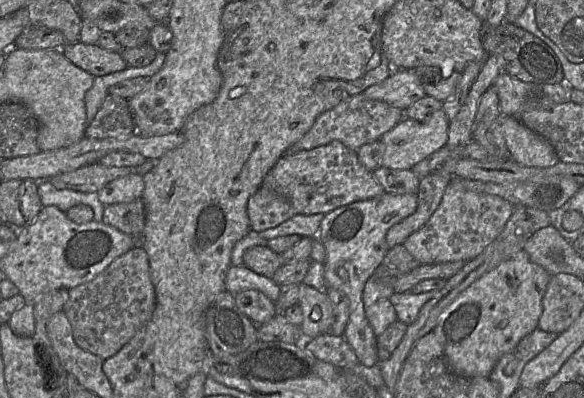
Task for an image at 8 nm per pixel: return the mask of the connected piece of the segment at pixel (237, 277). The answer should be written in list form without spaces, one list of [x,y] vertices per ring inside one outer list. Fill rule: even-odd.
[[[245,264],[229,267],[225,278],[225,287],[234,295],[245,290],[258,290],[275,303],[280,294],[280,285],[275,283],[272,278],[252,271]]]

